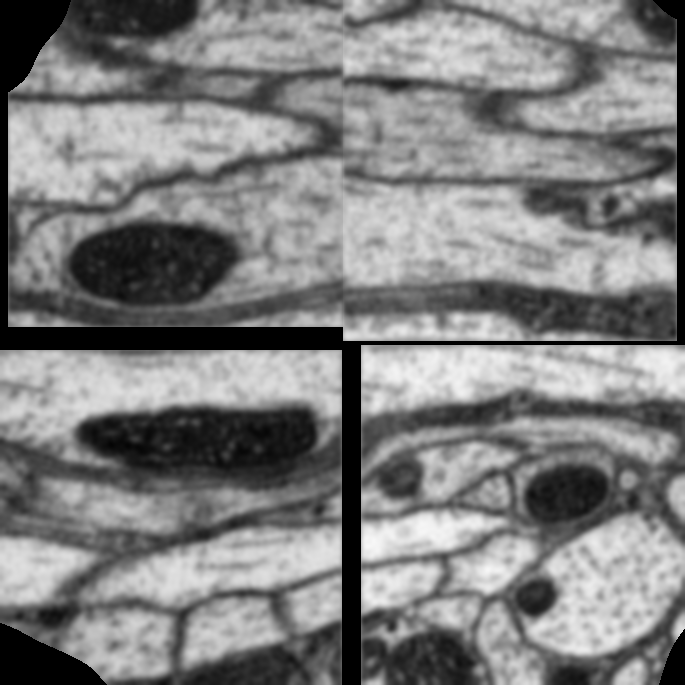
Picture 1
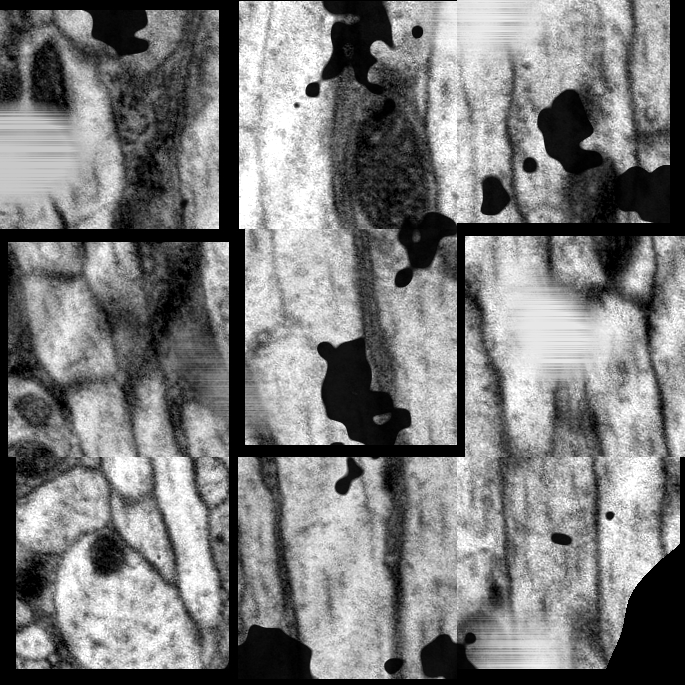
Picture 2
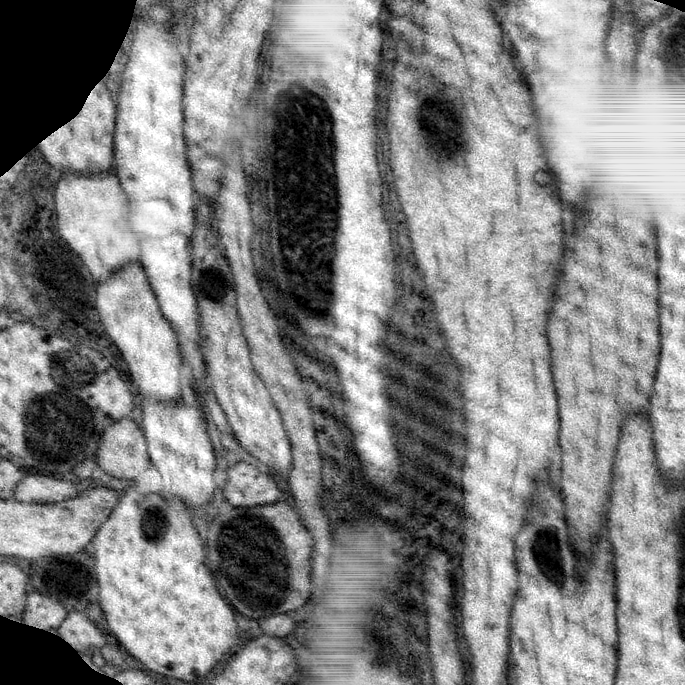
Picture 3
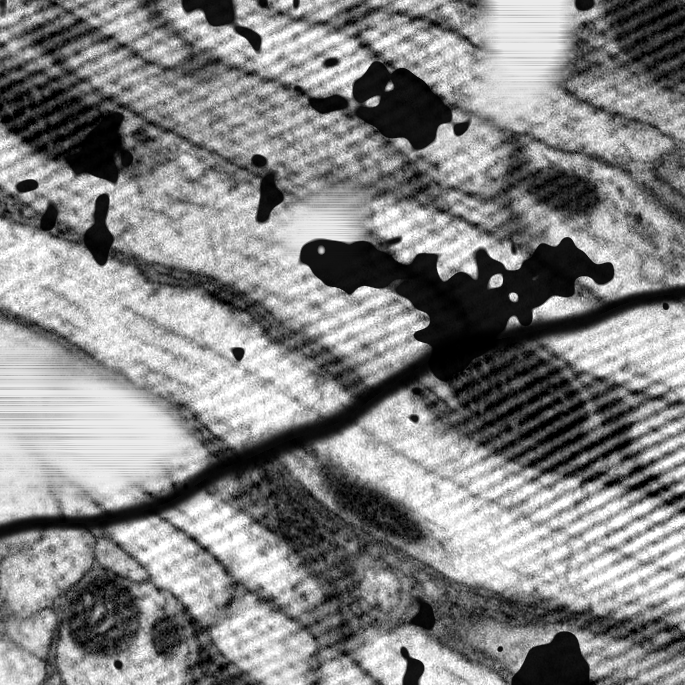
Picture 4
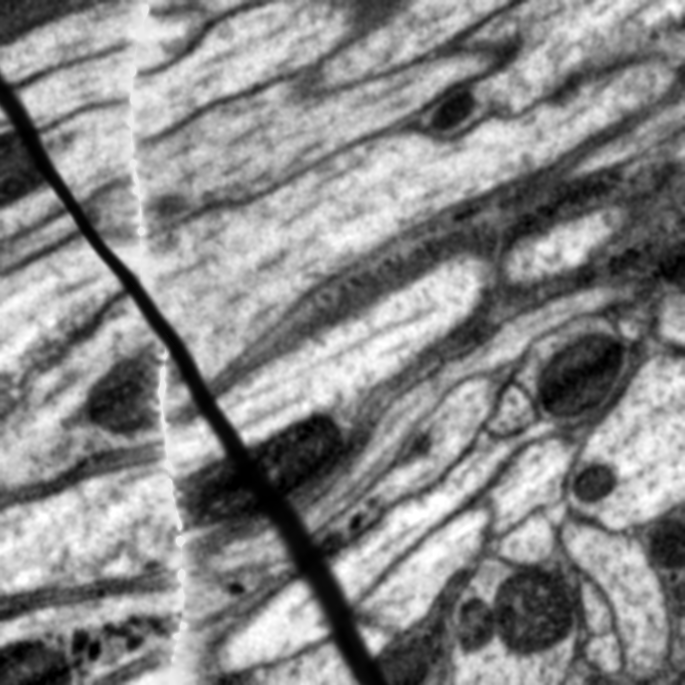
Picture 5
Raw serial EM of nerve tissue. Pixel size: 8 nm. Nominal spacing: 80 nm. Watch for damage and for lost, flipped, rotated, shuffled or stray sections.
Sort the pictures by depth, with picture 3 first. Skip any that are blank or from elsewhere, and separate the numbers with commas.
3, 5, 1, 4, 2

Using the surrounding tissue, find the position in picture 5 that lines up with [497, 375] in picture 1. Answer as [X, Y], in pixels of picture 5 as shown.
[463, 304]

